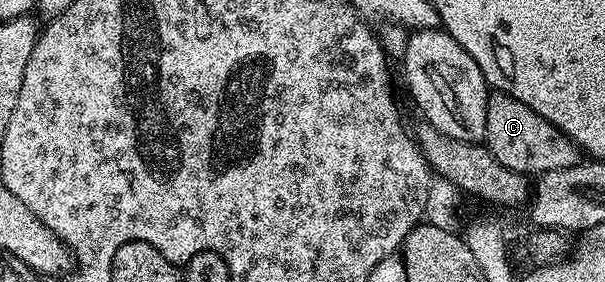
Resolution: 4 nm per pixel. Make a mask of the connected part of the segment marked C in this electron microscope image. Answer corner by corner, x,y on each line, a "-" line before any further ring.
493,90
486,105
486,133
483,142
493,157
506,169
520,175
539,177
545,171
566,169
581,162
582,151
569,135
559,131
546,117
534,113
530,105
522,105
507,91

